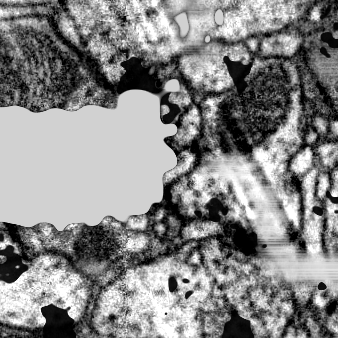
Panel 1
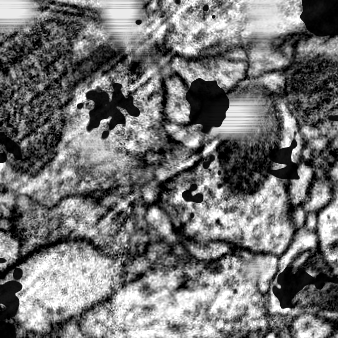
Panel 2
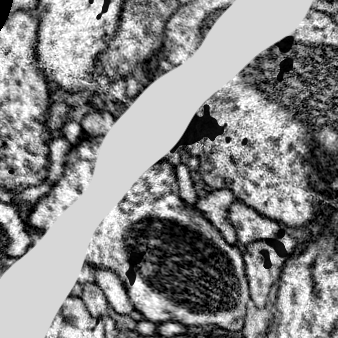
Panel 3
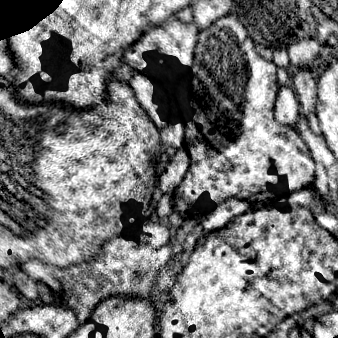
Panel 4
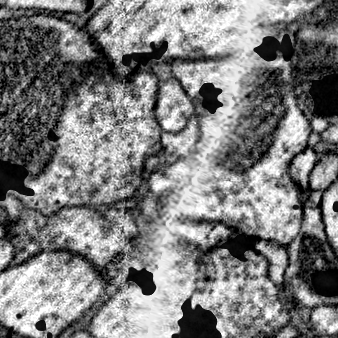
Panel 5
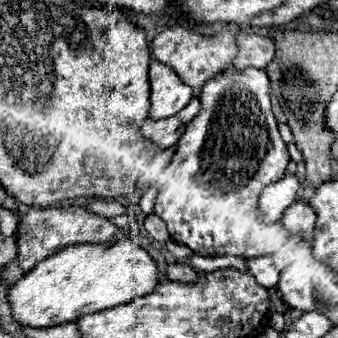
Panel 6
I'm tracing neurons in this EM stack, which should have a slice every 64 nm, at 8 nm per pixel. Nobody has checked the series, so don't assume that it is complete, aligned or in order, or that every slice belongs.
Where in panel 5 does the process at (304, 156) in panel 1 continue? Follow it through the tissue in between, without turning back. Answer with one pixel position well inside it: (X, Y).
(304, 163)

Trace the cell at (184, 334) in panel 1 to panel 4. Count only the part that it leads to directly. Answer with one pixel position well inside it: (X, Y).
(267, 264)

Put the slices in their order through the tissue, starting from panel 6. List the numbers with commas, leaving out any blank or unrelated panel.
6, 3, 2, 5, 4, 1

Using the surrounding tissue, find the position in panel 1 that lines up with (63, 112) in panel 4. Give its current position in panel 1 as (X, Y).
(99, 67)

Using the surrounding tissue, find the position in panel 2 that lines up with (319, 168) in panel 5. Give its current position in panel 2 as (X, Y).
(317, 179)

